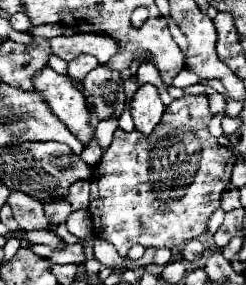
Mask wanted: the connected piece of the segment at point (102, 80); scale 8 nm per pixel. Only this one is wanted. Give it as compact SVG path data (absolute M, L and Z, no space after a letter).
M99 65L83 81L83 91L87 99L87 109L95 113L101 121L111 117L121 117L125 111L125 91L121 85L119 71Z

